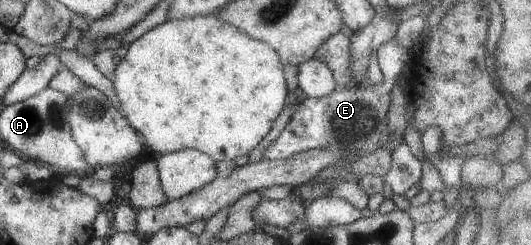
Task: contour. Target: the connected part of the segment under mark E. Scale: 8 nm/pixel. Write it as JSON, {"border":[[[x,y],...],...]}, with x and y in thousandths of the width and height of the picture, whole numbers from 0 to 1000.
{"border":[[[740,151],[710,196],[710,249],[721,294],[721,335],[708,347],[672,347],[663,363],[633,359],[610,396],[578,396],[556,449],[529,551],[499,620],[499,649],[539,649],[582,608],[648,616],[648,641],[627,673],[652,682],[665,657],[714,612],[723,555],[723,498],[736,416],[736,363],[772,245],[774,204],[751,184]]]}

